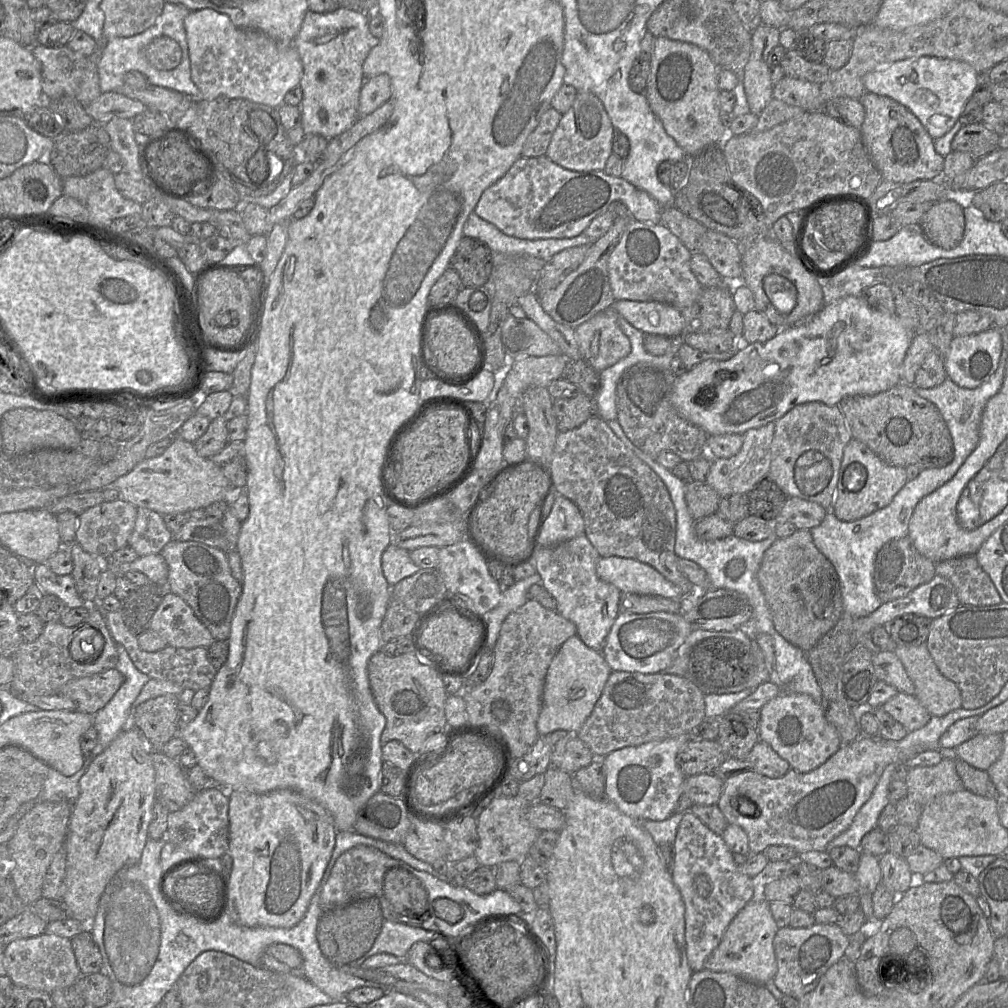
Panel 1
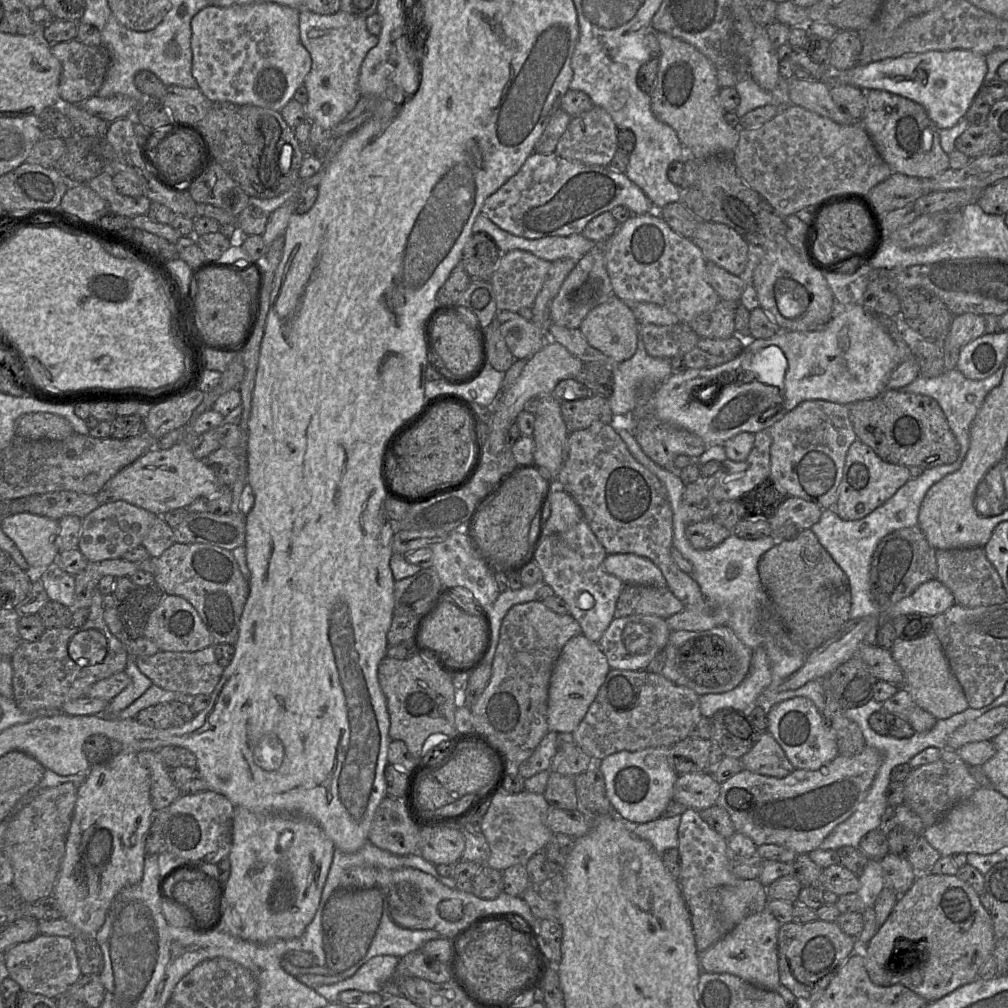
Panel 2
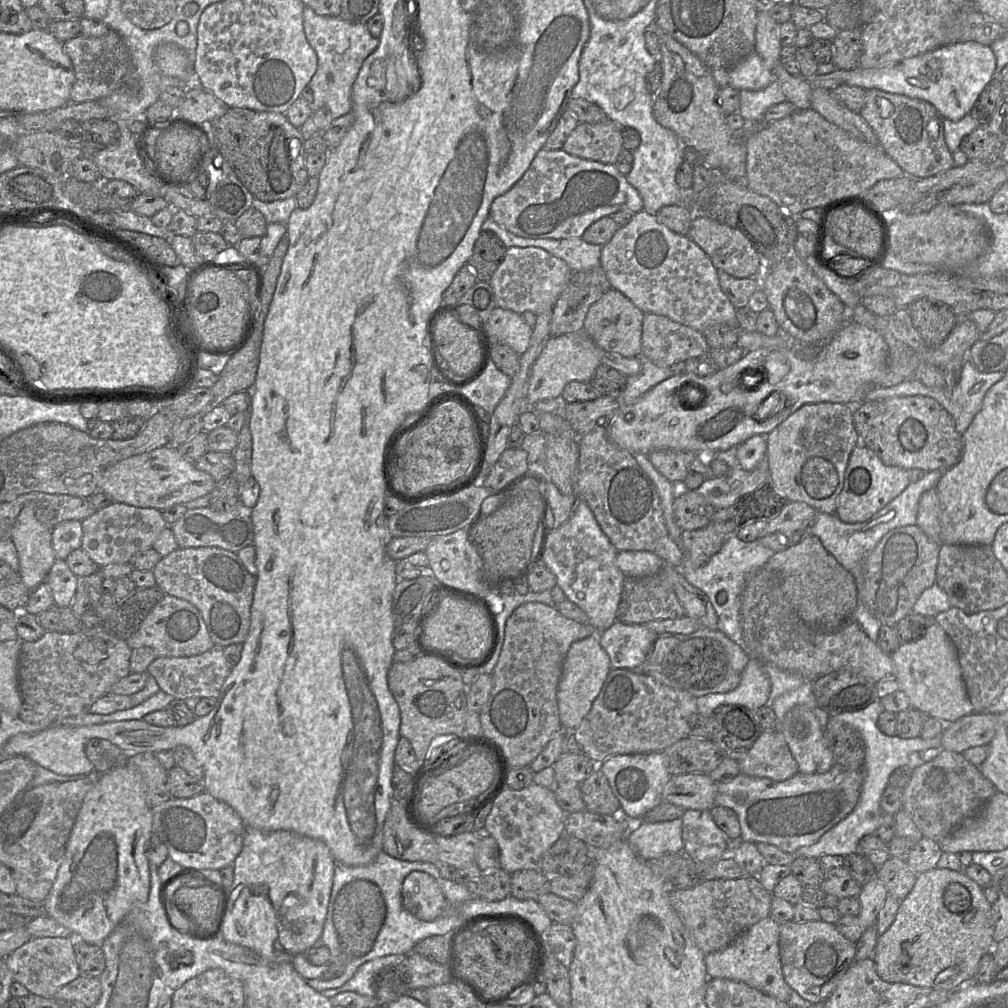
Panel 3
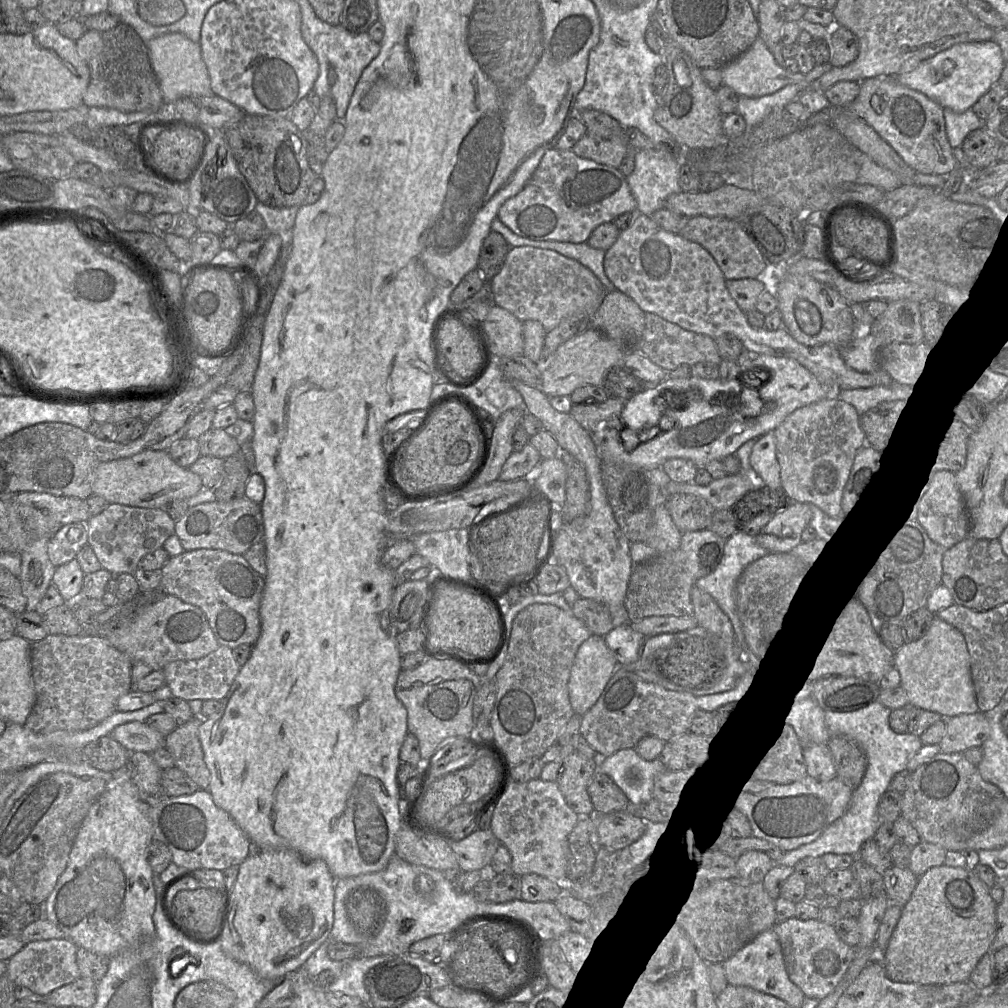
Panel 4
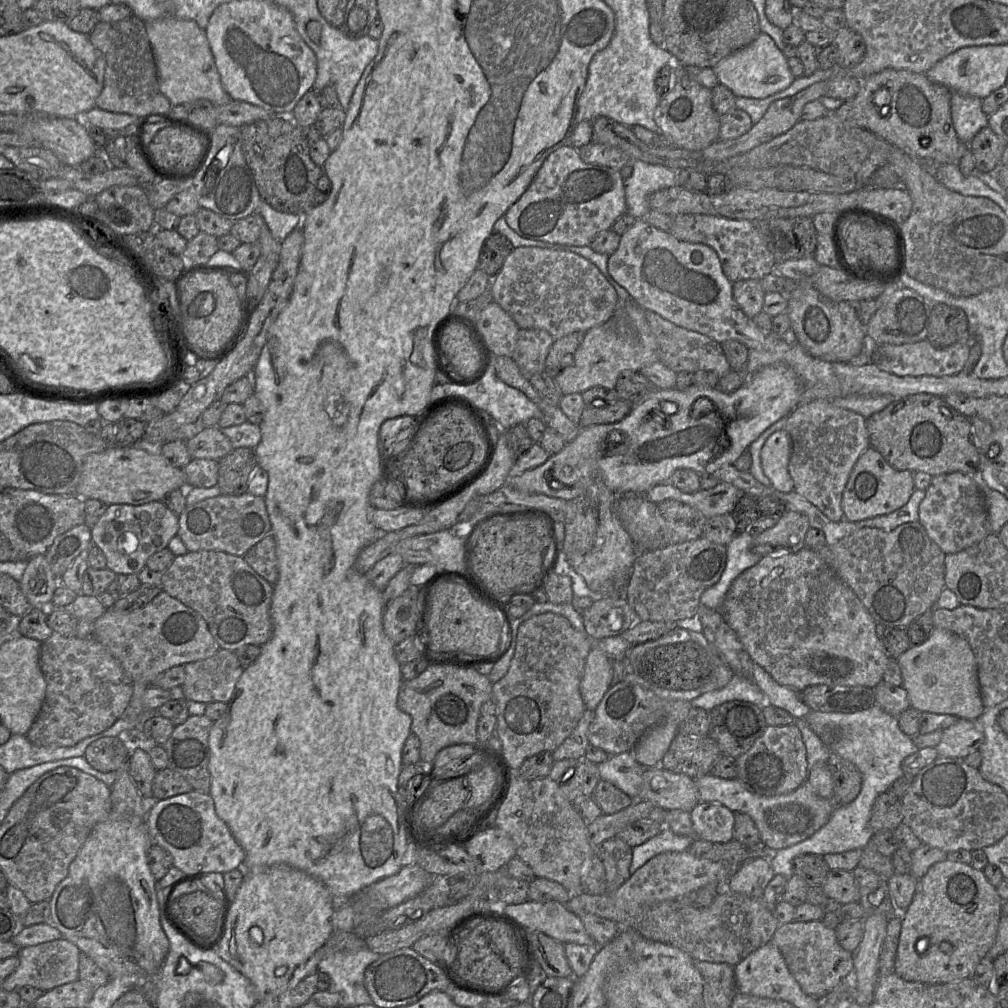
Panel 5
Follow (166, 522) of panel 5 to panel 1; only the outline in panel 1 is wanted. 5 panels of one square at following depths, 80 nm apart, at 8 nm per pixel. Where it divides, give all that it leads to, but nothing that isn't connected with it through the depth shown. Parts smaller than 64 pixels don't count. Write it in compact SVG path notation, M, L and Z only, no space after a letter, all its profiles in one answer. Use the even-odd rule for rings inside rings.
M122 499L111 502L103 501L78 515L75 541L84 551L100 560L109 559L114 551L128 546L136 515L137 507Z

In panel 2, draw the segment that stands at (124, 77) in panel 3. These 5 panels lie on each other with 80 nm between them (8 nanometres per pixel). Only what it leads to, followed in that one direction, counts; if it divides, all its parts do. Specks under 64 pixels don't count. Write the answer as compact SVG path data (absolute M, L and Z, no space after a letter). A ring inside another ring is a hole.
M75 39L50 45L52 54L60 61L62 67L59 80L60 102L82 104L96 95L103 84L110 64L110 54L107 48L103 45L88 46Z

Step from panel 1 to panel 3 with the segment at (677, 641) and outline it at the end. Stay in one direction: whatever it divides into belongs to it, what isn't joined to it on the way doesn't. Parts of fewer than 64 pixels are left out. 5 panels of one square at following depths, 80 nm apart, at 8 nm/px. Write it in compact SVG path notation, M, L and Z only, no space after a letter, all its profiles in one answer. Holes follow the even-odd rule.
M618 620L605 631L597 634L602 648L610 658L611 667L628 670L638 670L659 636L643 624L626 624Z

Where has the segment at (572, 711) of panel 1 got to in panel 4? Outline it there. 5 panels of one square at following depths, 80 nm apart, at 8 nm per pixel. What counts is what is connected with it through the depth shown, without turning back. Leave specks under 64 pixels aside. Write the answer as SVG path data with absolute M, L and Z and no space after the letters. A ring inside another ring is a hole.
M592 634L580 645L568 681L574 714L583 716L593 707L617 668L603 636Z

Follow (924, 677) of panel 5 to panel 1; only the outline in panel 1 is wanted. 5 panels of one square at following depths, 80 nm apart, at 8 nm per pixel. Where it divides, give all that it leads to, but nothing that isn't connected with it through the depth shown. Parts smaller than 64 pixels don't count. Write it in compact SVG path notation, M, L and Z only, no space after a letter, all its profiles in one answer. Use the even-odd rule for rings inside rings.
M926 644L897 646L894 652L914 685L914 696L931 716L944 716L962 707L959 688L940 673Z

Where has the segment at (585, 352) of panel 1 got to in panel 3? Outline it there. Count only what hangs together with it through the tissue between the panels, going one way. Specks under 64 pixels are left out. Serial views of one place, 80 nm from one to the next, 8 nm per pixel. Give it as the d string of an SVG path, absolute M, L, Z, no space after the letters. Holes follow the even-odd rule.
M611 288L589 309L583 332L603 351L633 358L642 356L644 312L621 292Z

